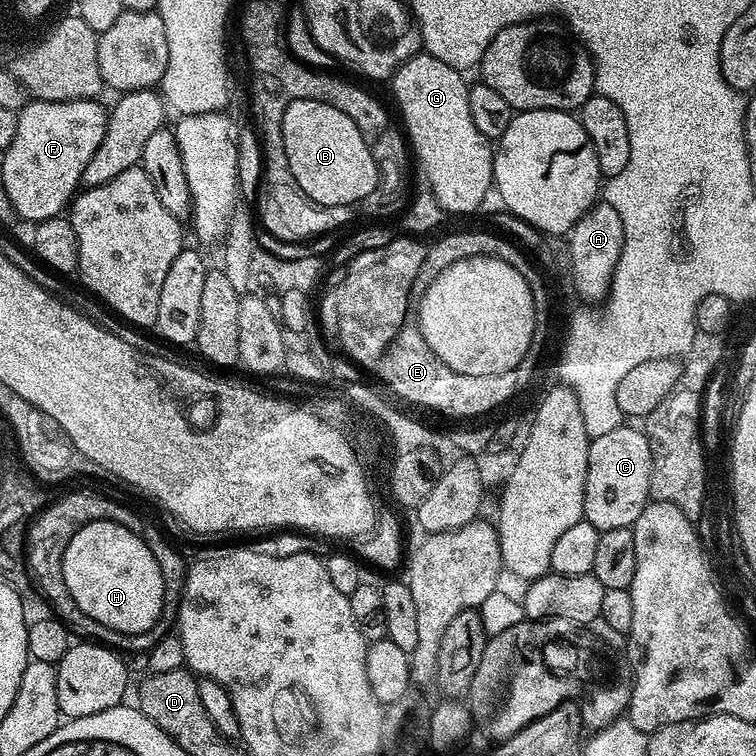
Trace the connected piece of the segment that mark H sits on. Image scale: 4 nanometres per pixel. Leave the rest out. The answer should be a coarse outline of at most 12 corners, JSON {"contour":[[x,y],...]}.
{"contour":[[82,526],[62,578],[82,614],[142,634],[164,612],[149,541]]}

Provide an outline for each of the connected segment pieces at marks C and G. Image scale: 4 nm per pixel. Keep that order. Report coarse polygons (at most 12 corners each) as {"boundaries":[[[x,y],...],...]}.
{"boundaries":[[[639,427],[591,437],[584,519],[631,528],[650,503]],[[423,50],[390,78],[445,213],[493,187],[461,69]]]}

